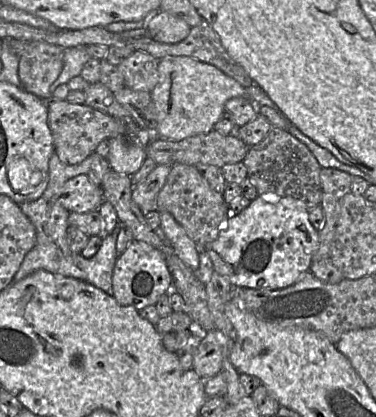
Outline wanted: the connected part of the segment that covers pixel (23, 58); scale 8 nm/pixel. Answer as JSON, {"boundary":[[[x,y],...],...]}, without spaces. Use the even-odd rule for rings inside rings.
{"boundary":[[[29,42],[19,56],[21,87],[41,99],[50,100],[50,87],[63,68],[64,50],[56,44]]]}

